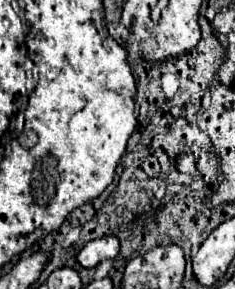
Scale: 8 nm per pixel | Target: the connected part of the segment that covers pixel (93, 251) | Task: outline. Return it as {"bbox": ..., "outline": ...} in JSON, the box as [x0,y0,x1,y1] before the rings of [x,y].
{"bbox":[76,236,120,268],"outline":[[[104,236],[104,238],[96,238],[90,240],[78,254],[76,254],[76,262],[82,268],[94,268],[96,264],[100,264],[102,260],[112,260],[118,256],[118,248],[120,242],[116,236]]]}

